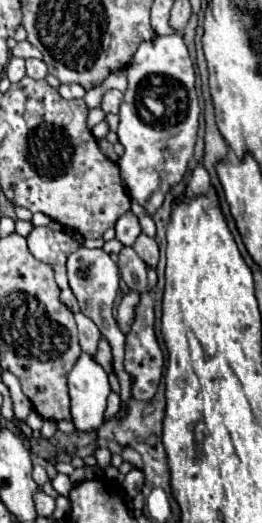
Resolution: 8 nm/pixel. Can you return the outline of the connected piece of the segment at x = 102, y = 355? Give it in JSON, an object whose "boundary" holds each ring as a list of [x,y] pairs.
{"boundary":[[[102,337],[102,339],[99,341],[98,344],[98,350],[95,355],[95,358],[97,362],[106,370],[108,374],[108,379],[109,382],[115,382],[114,384],[110,385],[112,386],[112,391],[116,392],[119,394],[119,381],[114,373],[113,365],[112,365],[112,352],[111,352],[111,347],[109,342],[107,341],[106,338]]]}

